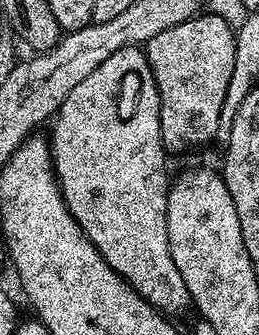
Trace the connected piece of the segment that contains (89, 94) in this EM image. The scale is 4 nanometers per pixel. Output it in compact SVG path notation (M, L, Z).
M138 45L112 53L100 69L92 69L92 73L64 97L58 114L53 116L54 132L48 135L50 156L62 199L88 241L96 245L104 261L133 285L140 297L147 299L163 315L175 317L191 310L192 304L188 285L184 285L184 277L180 277L180 269L176 269L168 245L166 194L170 192L170 183L166 179L168 152L162 145L160 129L160 97L153 80L146 85L136 85L134 81L138 76L143 79L150 76L145 50Z

